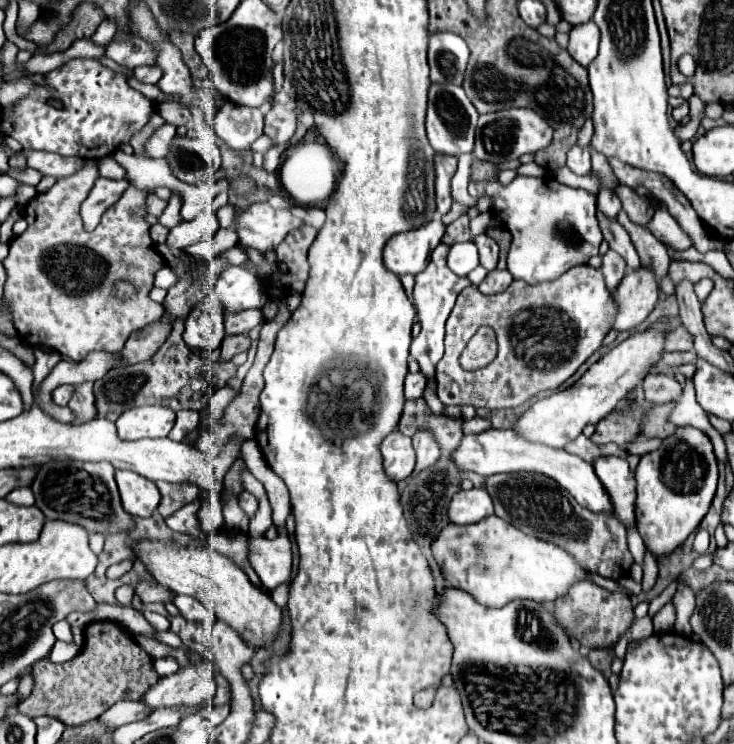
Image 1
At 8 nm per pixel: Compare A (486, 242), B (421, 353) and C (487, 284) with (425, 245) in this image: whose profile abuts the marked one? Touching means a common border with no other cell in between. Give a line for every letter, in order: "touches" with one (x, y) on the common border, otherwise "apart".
A: apart
B: touches (428, 260)
C: apart

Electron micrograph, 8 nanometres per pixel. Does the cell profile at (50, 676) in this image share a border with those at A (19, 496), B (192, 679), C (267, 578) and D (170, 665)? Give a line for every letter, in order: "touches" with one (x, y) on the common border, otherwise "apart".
A: apart
B: touches (147, 689)
C: apart
D: touches (153, 670)

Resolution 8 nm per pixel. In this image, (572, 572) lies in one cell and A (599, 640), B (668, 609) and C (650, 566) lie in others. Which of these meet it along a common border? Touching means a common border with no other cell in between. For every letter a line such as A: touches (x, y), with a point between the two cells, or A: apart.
A: touches (569, 589)
B: apart
C: apart

